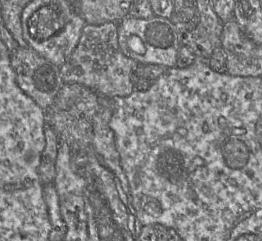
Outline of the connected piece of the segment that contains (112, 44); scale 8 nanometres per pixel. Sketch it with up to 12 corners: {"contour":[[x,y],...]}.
{"contour":[[118,24],[84,25],[64,83],[109,99],[135,90]]}

